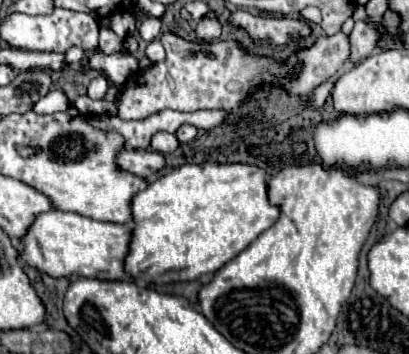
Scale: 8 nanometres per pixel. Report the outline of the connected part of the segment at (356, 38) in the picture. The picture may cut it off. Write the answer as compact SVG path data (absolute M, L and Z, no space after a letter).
M358 21L352 29L352 33L348 35L350 39L350 63L358 63L362 59L366 59L368 55L374 53L376 49L376 29L364 21Z

